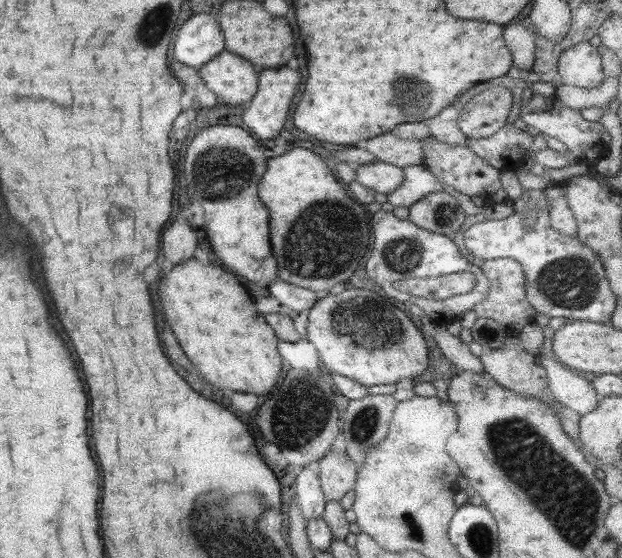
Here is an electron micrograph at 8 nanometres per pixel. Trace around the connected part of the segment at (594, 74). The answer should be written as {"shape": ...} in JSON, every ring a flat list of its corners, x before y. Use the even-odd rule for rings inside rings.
{"shape":[[589,41,576,43,560,55,558,73,561,84,593,89,606,78,601,56]]}

